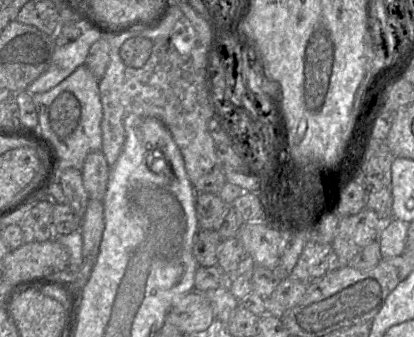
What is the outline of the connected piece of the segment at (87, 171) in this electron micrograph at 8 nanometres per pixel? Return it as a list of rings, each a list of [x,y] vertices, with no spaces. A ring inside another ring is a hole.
[[[101,150],[91,152],[81,169],[83,185],[92,199],[102,200],[107,190],[110,166]]]

